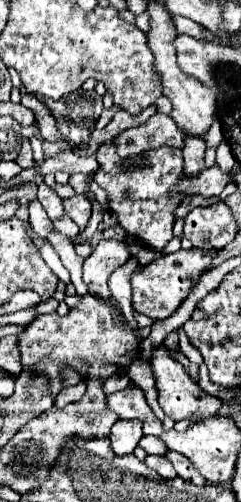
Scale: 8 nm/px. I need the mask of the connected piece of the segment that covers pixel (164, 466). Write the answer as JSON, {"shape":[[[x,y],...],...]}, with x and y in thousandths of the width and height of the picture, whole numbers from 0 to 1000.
{"shape":[[[606,908],[606,928],[647,936],[672,952],[722,952],[730,948],[730,936],[705,928],[705,920],[680,912],[680,908]]]}

